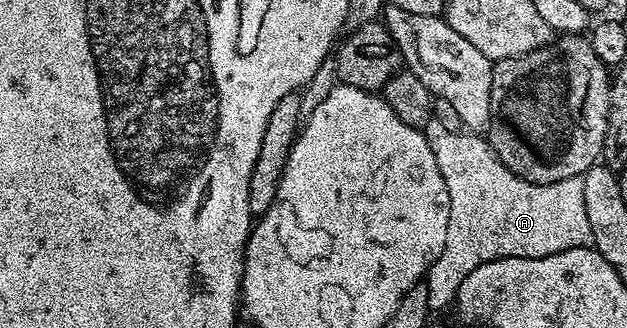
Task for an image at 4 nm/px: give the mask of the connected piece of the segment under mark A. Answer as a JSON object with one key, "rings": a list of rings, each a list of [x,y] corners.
{"rings":[[[434,117],[422,129],[438,160],[438,168],[442,172],[442,180],[446,180],[446,192],[450,196],[450,228],[446,228],[446,248],[442,248],[442,256],[434,260],[426,275],[429,311],[436,312],[443,306],[451,307],[456,301],[456,293],[462,280],[466,280],[466,276],[470,276],[474,268],[490,260],[541,258],[554,252],[593,245],[594,228],[586,212],[584,184],[580,178],[567,178],[545,186],[527,182],[510,172],[510,168],[506,168],[502,160],[498,160],[498,156],[488,145],[487,137],[476,132],[449,132]]]}

